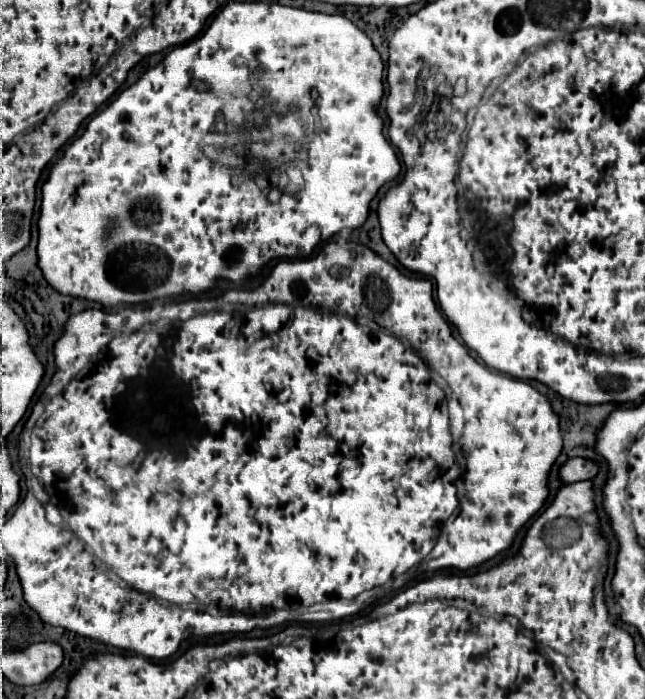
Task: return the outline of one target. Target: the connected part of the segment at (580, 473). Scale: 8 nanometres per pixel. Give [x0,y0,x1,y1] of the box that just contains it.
[558,457,598,483]

